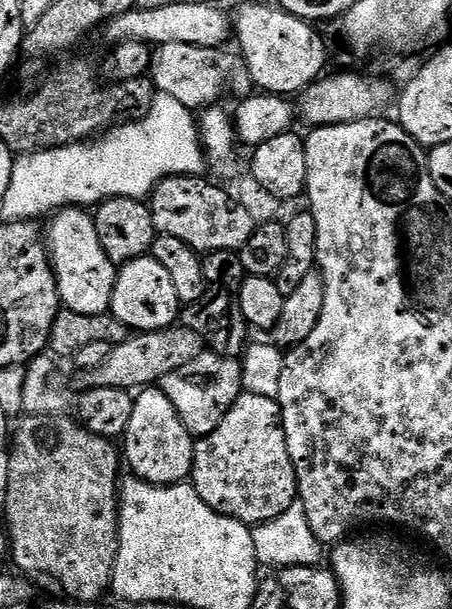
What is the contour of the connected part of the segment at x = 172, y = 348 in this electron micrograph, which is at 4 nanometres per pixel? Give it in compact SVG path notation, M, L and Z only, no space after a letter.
M185 326L139 332L132 334L124 342L113 345L108 362L104 362L104 366L96 366L96 370L88 370L84 374L84 384L86 388L119 388L125 392L145 390L172 374L172 370L188 366L188 362L192 362L192 358L196 358L202 351L204 345L200 334L188 330Z

